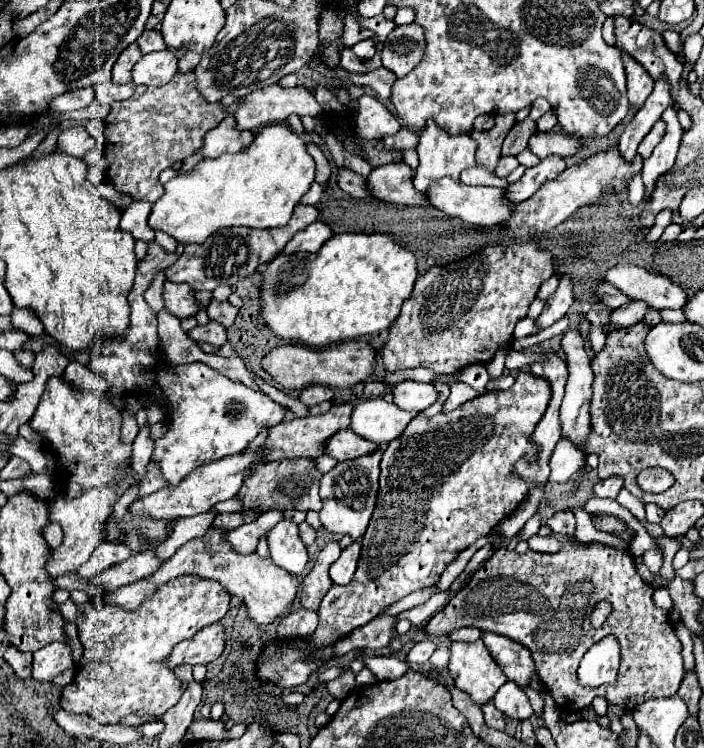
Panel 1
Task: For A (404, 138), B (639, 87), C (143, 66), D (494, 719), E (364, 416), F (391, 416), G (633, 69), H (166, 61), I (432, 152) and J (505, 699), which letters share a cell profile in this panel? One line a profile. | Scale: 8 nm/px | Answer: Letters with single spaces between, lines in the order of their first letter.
A
B G
C H
D
E F
I
J

